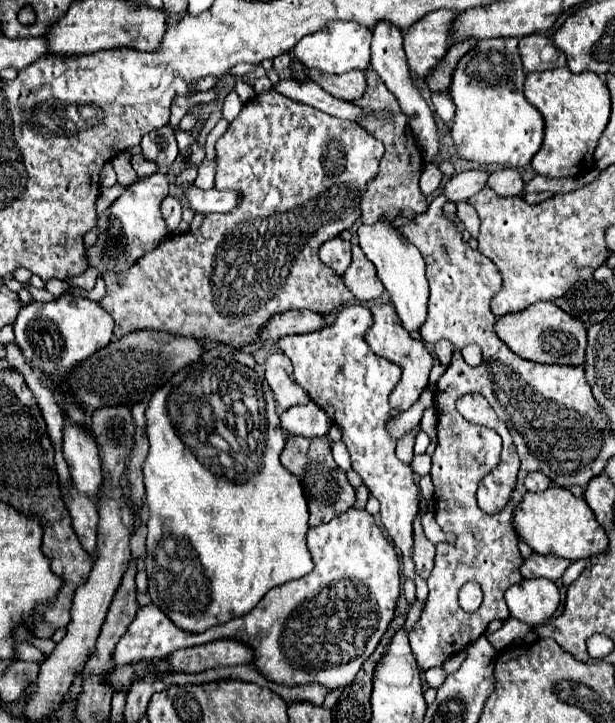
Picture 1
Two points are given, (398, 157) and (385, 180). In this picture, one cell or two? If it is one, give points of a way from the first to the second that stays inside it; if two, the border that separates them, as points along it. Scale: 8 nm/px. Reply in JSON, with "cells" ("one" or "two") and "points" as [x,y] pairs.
{"cells":"one","points":[[399,171]]}

